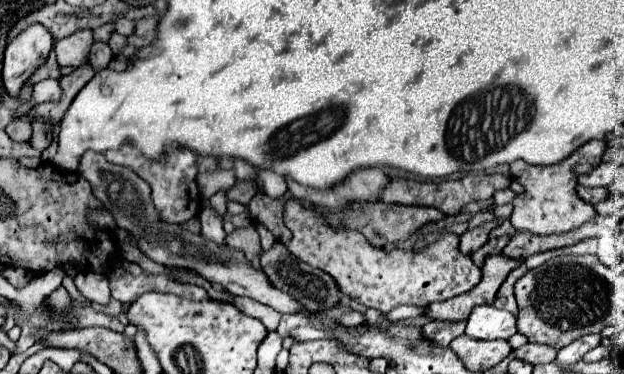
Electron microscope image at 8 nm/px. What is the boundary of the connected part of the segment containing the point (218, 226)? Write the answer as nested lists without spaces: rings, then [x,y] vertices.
[[[204,209],[200,213],[200,223],[202,223],[202,237],[204,239],[218,243],[218,247],[226,245],[226,233],[222,229],[222,217],[218,217],[212,209]]]

